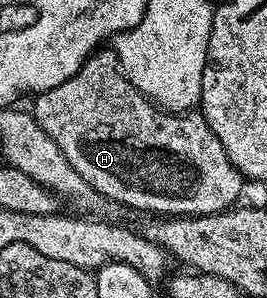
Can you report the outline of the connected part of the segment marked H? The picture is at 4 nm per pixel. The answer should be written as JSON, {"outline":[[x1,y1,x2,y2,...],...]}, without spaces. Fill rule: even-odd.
{"outline":[[102,47,91,53,72,79,37,94,33,101,34,118,48,139,64,151,64,159,83,179,112,203,147,209,150,215,205,215,231,208,242,193,242,174,228,159,201,112,171,113,159,108,122,73,113,48]]}

